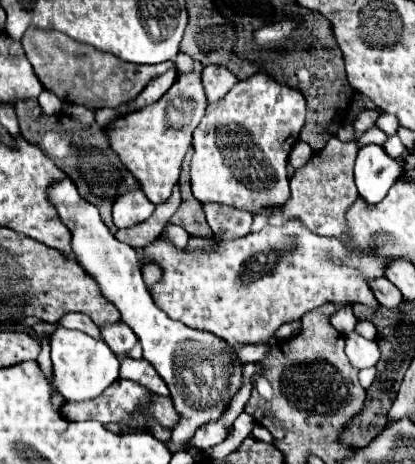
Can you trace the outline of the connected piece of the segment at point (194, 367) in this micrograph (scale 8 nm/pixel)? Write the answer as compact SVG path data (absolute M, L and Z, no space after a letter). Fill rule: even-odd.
M69 178L49 188L49 200L73 234L71 246L77 254L77 260L99 282L103 296L107 296L117 306L123 322L127 322L127 326L139 338L143 346L143 358L151 362L159 376L165 380L175 404L175 412L183 416L183 420L175 424L173 442L183 444L183 440L189 440L203 424L223 416L231 396L235 396L235 392L241 388L243 362L237 358L235 348L229 346L223 338L211 332L187 328L185 324L171 320L155 306L141 278L141 262L135 250L113 238L109 228L103 224L99 210L79 196L75 184Z

